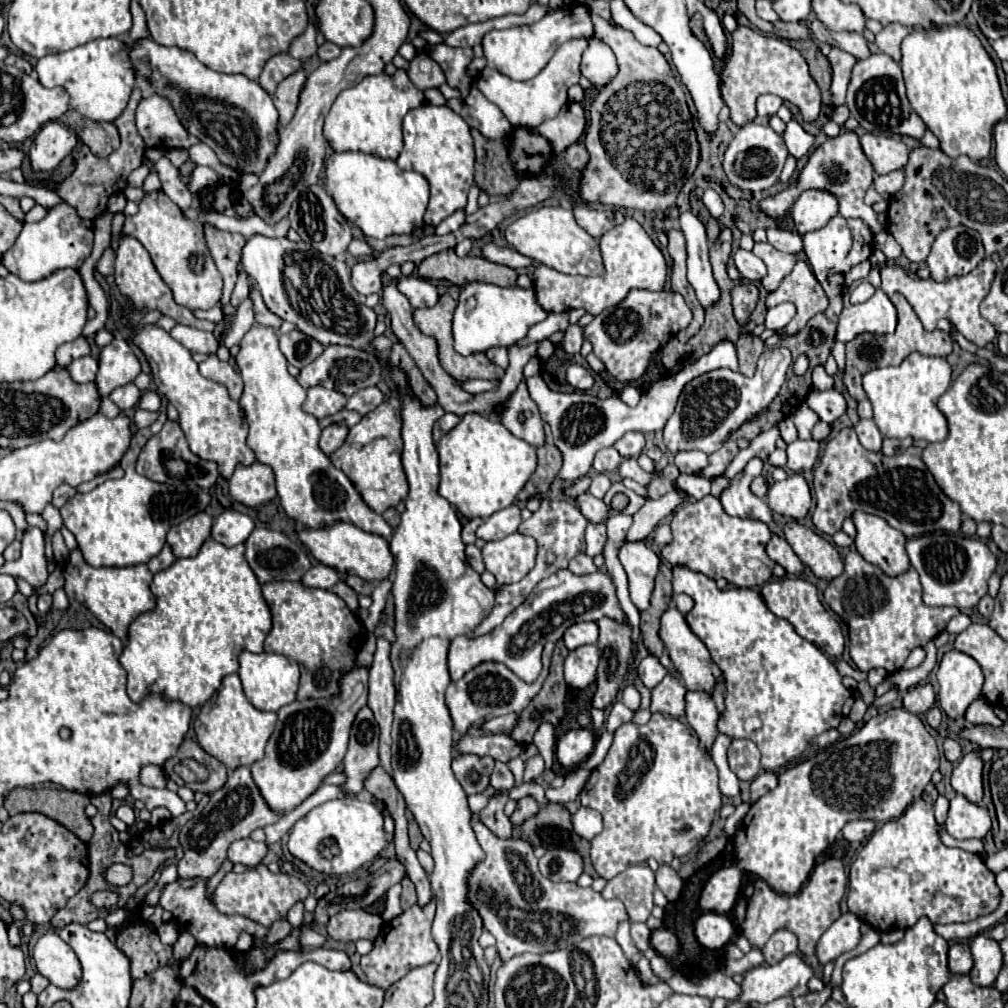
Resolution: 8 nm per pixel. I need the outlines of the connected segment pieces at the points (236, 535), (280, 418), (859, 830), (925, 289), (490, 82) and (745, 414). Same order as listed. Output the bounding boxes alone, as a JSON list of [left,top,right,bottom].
[[212,511,254,547],[236,325,392,539],[842,819,876,843],[880,257,996,349],[476,37,588,129],[664,347,790,453]]

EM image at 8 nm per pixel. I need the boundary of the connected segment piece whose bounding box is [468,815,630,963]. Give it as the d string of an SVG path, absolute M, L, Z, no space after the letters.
M472 815L470 823L486 857L468 875L468 899L482 915L484 929L496 937L502 963L524 953L548 953L570 947L594 935L614 937L618 923L630 921L626 907L622 907L618 899L608 901L592 887L580 887L578 883L554 883L546 879L538 871L534 849L524 839L500 839L478 815Z

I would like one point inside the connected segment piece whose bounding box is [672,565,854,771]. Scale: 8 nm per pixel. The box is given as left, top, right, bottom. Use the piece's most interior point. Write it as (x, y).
(782, 690)

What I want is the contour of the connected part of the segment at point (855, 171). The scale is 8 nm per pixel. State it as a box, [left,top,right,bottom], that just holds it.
[760,131,882,235]

